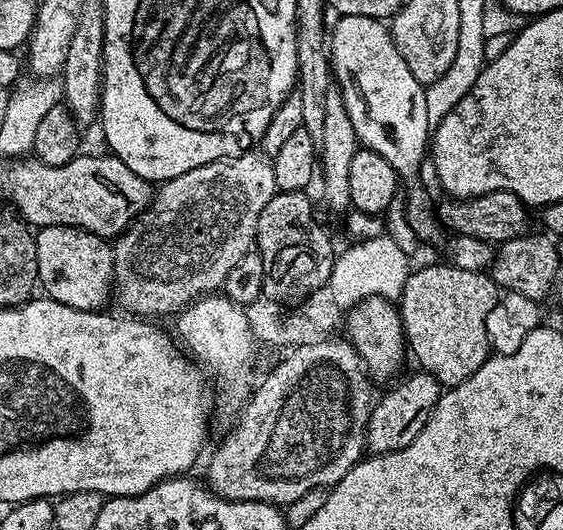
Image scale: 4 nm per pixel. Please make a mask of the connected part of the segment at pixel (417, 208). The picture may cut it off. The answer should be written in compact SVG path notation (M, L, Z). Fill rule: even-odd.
M341 16L338 22L331 26L331 37L327 42L327 53L332 65L332 77L336 85L341 85L341 98L345 101L347 114L351 116L351 124L357 133L357 141L364 149L373 150L391 168L395 168L398 179L403 183L403 198L405 194L405 222L409 230L417 238L425 242L437 242L441 238L442 223L439 221L435 202L429 199L425 186L421 183L421 161L426 161L427 147L431 142L431 122L429 126L429 98L426 87L422 86L415 76L411 76L411 68L399 56L393 43L392 33L384 21L363 16Z

